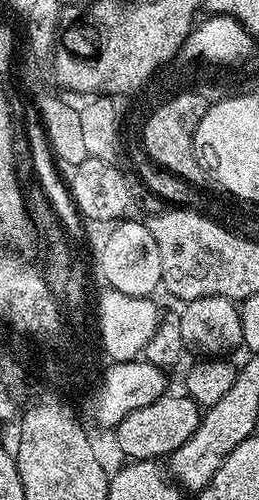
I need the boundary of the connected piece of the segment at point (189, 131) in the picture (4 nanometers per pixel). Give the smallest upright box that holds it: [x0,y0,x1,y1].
[141,89,209,185]

